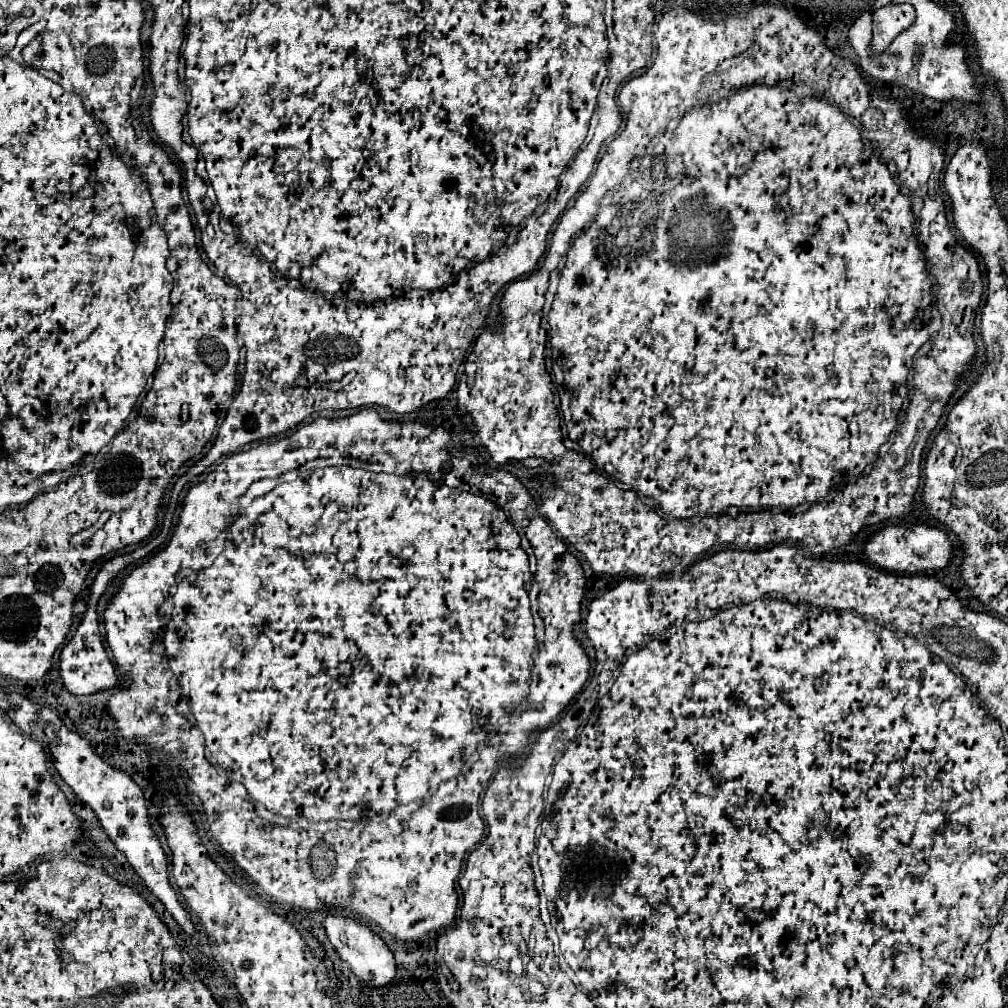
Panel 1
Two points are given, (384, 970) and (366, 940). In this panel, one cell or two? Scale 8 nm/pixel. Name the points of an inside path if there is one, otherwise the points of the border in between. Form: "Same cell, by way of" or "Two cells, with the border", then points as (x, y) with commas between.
Same cell, by way of (371, 956)

